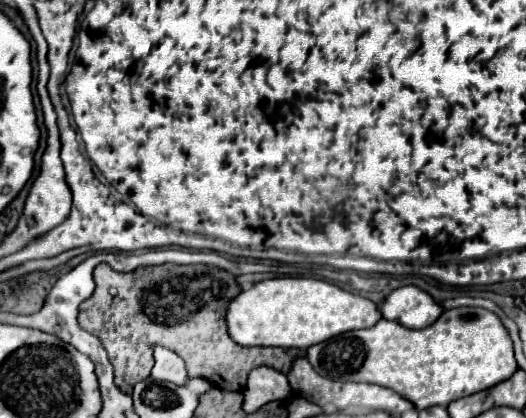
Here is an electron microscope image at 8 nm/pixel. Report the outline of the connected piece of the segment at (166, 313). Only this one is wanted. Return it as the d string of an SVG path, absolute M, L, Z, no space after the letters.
M100 263L94 269L94 283L96 283L94 295L88 301L84 301L78 309L78 323L84 331L90 331L92 335L96 335L100 339L100 343L106 349L108 359L114 367L114 383L126 395L132 393L134 383L138 383L150 375L150 369L154 365L152 349L156 345L176 351L186 361L188 377L204 377L214 387L228 389L228 391L244 389L248 371L254 367L268 365L282 373L288 373L292 361L296 357L304 355L304 351L300 351L300 349L242 347L228 337L224 315L226 315L228 303L242 291L240 285L236 283L234 275L230 275L228 271L208 267L208 265L168 265L166 263L166 265L158 265L158 267L142 267L132 273L118 273L118 271L110 269L106 263Z

